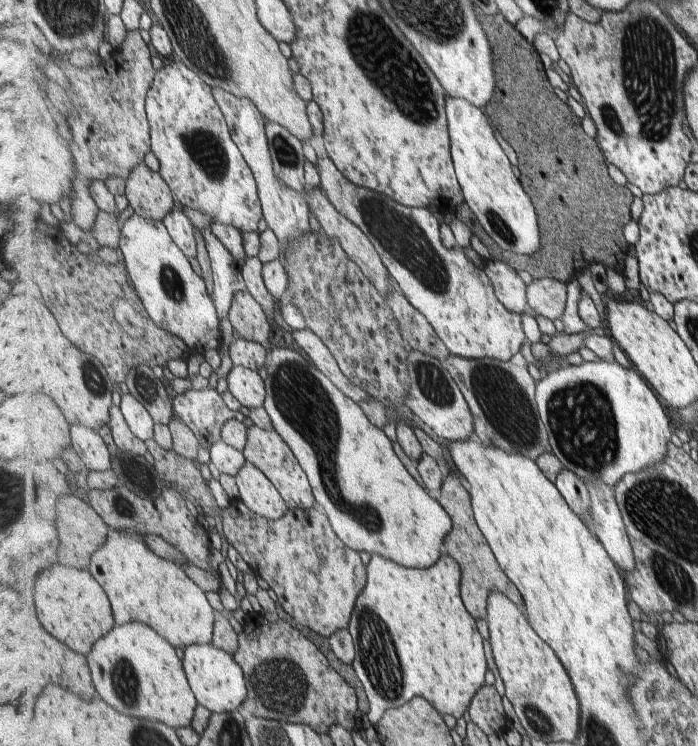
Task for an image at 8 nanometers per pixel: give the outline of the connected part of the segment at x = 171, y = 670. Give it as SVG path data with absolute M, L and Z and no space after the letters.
M139 621L123 626L116 624L113 631L98 640L93 652L87 658L89 658L89 666L93 670L93 680L95 680L95 686L99 688L99 694L117 712L123 712L125 716L165 723L176 730L191 727L194 723L195 713L200 702L190 685L183 661L177 656L175 647L169 644L154 628L151 628L151 625Z

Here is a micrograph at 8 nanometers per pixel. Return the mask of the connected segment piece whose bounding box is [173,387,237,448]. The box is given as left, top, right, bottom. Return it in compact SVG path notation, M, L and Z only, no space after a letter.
M193 387L182 395L173 395L174 414L181 419L197 435L203 447L210 448L215 442L222 440L223 425L231 419L235 419L235 412L224 404L221 394L209 388L202 391Z

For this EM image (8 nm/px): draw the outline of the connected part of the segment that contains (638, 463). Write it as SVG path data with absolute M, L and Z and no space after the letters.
M601 358L597 362L585 361L580 365L569 365L553 371L539 381L536 388L539 419L545 424L552 450L564 468L571 469L571 472L577 473L585 481L593 481L593 476L597 476L597 483L613 490L625 475L640 473L662 463L667 458L674 431L657 394L649 388L647 380L644 380L635 366L631 367L623 368L615 361Z

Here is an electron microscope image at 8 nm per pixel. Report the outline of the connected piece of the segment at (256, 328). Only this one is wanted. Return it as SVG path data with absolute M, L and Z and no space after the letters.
M239 291L233 299L228 318L235 335L261 343L268 351L271 350L271 324L267 318L268 312L263 305L255 300L248 291Z

